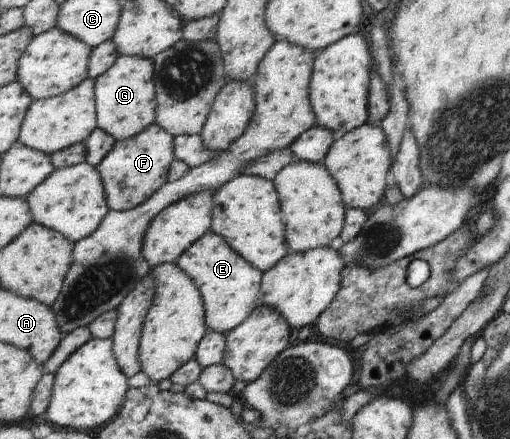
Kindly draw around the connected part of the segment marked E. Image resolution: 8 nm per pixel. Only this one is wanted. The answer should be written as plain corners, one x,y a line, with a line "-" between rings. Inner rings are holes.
210,231
203,239
195,242
176,264
194,281
202,294
209,330
227,335
244,324
262,305
264,273
240,256
219,234

